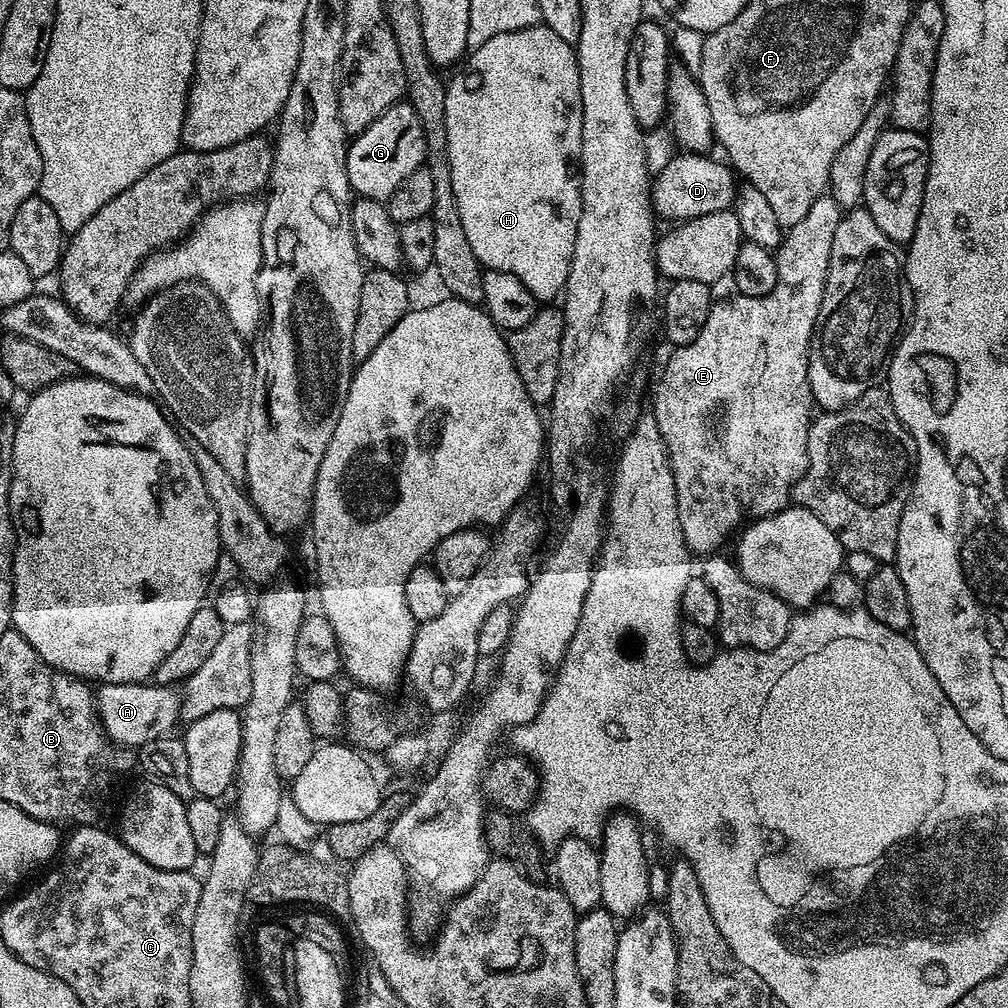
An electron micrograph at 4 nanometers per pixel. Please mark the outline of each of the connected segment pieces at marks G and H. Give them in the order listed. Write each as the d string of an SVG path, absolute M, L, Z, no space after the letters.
M401 102L386 110L386 114L366 126L366 130L351 137L346 158L348 186L357 197L386 202L394 190L414 174L414 170L422 167L425 160L422 122L411 104Z
M546 26L523 28L522 30L497 34L494 38L490 38L490 42L482 42L482 46L471 49L470 55L463 61L460 70L461 72L453 80L449 79L446 84L446 142L448 143L448 157L450 158L450 178L454 182L454 198L458 198L458 215L462 218L462 227L466 230L466 239L470 242L470 250L474 250L478 262L485 269L493 272L514 274L514 278L518 278L526 286L526 290L530 290L530 294L536 296L537 301L555 301L552 299L555 296L557 299L563 293L564 283L568 280L570 262L574 254L574 242L578 234L580 211L584 209L582 206L582 194L580 193L580 173L582 171L580 166L580 155L582 154L582 90L580 89L580 71L578 70L578 62L576 61L576 49L573 45L567 44L562 38L558 38L558 34L554 34L554 30L550 30Z

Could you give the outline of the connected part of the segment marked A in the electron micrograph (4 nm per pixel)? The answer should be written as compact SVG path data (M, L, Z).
M100 684L94 695L104 733L115 744L132 750L139 749L146 742L154 742L154 738L169 735L175 729L172 727L180 720L181 693L167 684Z

